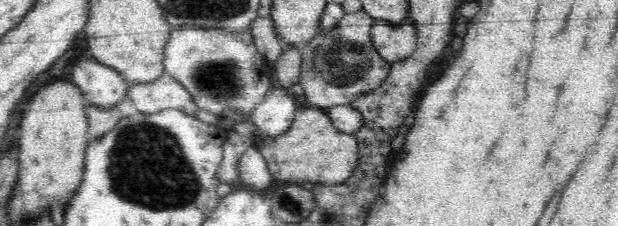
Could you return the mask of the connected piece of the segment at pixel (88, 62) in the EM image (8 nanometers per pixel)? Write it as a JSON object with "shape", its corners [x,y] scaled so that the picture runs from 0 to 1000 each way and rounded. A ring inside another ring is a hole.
{"shape":[[[138,226],[117,305],[115,358],[133,407],[139,473],[149,460],[162,482],[189,473],[201,447],[210,385],[191,319],[159,283]]]}

